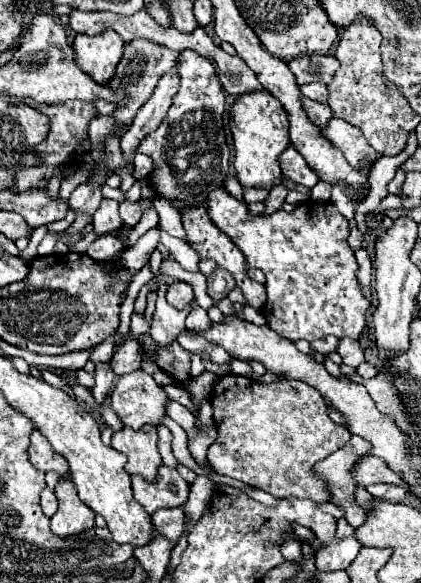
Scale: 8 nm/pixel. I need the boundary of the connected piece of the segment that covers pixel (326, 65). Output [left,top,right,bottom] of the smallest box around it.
[289,54,337,86]

